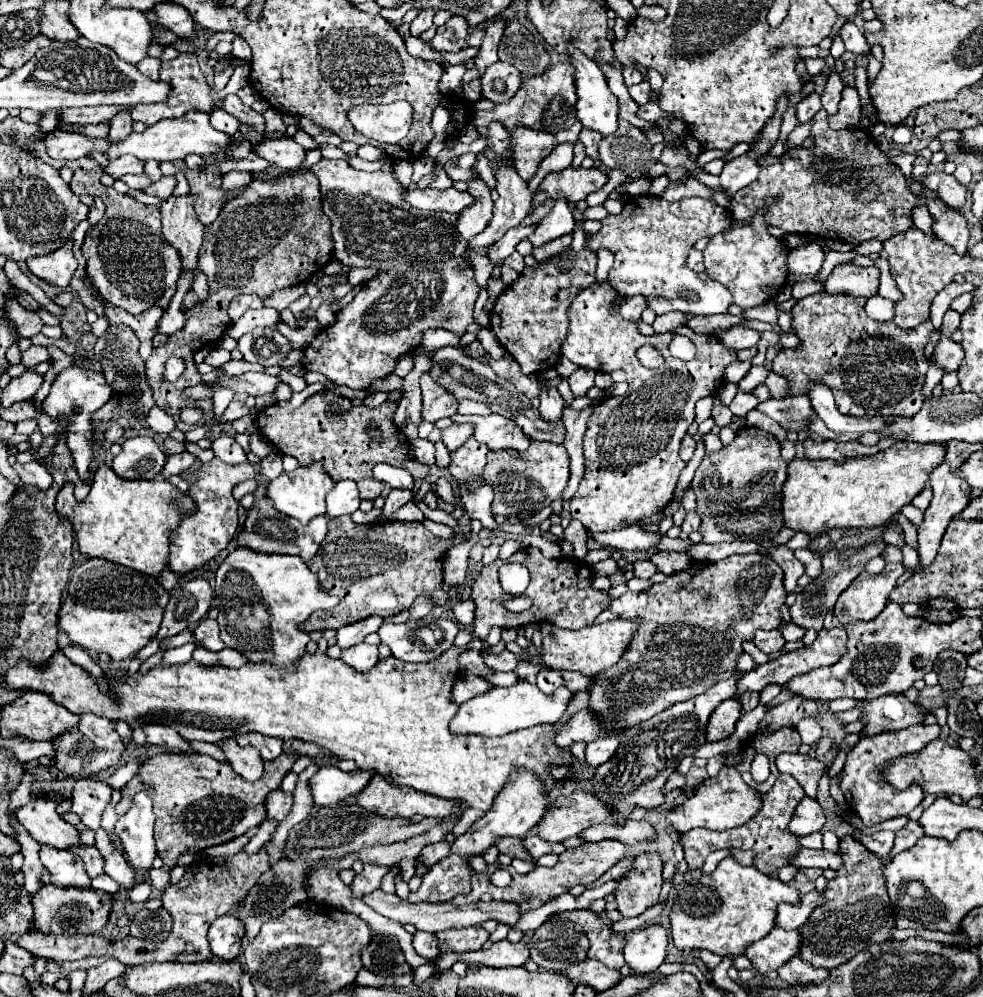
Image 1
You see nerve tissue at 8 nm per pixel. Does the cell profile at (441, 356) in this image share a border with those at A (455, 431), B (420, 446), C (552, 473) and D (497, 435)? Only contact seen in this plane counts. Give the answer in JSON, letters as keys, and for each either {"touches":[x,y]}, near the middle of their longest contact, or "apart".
{"A":"apart","B":"apart","C":{"touches":[546,441]},"D":{"touches":[514,422]}}

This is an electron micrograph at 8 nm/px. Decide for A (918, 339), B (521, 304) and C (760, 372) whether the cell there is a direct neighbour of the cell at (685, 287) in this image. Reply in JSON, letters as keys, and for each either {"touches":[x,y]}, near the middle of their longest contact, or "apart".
{"A":"apart","B":{"touches":[590,249]},"C":"apart"}

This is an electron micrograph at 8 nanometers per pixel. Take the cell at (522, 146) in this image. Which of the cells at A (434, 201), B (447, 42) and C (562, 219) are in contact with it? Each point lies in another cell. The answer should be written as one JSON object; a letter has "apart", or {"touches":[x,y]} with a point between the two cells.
{"A":"apart","B":"apart","C":"apart"}

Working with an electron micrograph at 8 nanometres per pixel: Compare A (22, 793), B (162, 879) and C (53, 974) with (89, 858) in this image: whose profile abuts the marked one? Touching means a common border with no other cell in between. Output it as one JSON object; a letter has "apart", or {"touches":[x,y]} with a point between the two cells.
{"A":"apart","B":"apart","C":"apart"}

